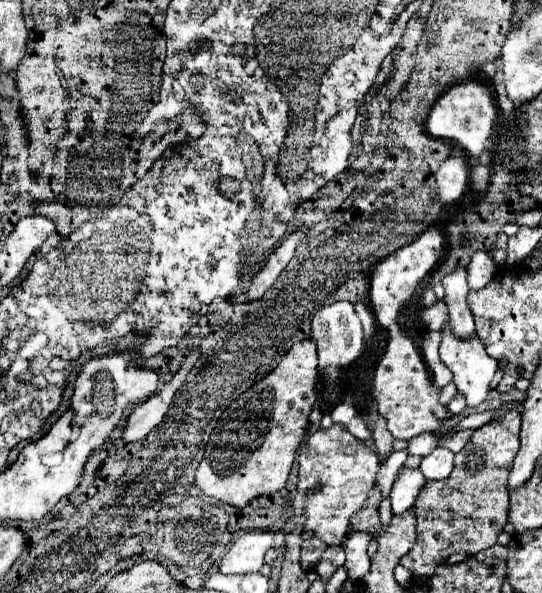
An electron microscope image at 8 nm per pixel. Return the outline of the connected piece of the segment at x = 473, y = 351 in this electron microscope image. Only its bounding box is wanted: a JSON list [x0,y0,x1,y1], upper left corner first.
[439,323,497,407]

